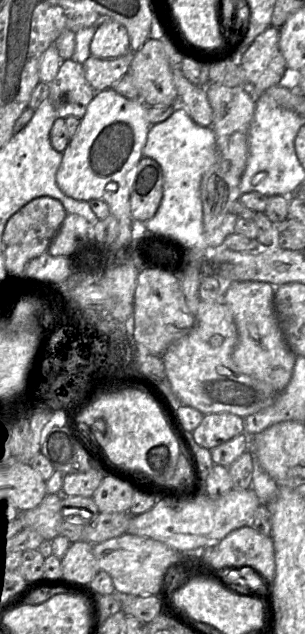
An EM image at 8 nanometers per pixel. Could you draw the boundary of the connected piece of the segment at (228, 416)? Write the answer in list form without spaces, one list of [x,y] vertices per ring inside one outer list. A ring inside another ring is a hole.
[[[232,413],[204,414],[199,426],[192,432],[195,442],[213,449],[244,433],[244,419]]]

